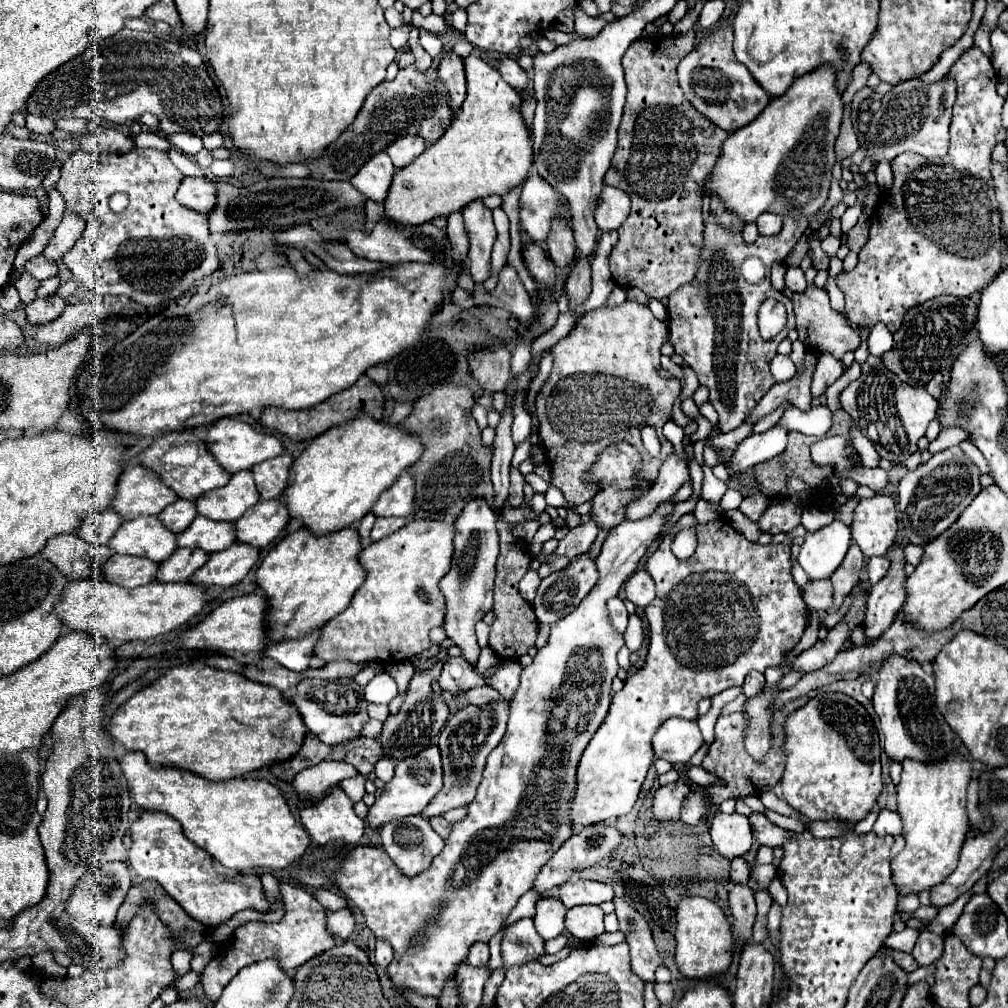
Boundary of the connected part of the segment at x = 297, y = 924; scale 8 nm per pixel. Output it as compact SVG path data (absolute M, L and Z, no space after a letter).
M281 884L281 894L285 902L285 916L279 922L251 921L239 926L233 932L233 938L227 946L223 946L215 958L205 966L203 974L199 976L199 982L203 984L203 992L211 1002L217 1002L223 988L229 984L229 980L245 966L275 958L279 962L279 968L283 972L293 972L303 962L311 960L319 952L325 952L327 948L333 948L337 940L325 930L325 910L323 906L303 888Z

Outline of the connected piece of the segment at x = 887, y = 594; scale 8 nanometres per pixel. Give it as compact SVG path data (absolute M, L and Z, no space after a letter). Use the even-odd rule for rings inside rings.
M895 544L891 552L887 552L887 558L891 560L891 568L883 580L879 580L867 598L867 612L863 622L863 632L867 642L871 644L877 640L895 620L895 614L903 606L905 600L905 560L903 560L903 548Z

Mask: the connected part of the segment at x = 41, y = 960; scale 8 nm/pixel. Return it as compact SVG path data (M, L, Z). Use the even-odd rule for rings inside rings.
M41 952L33 958L33 966L45 970L51 978L59 978L59 976L67 976L67 968L59 966L55 960L53 960L53 954L51 952Z

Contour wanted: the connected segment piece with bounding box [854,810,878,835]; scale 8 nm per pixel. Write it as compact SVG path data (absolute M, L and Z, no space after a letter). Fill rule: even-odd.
M872 810L865 819L855 825L854 832L858 835L872 831L873 825L877 819L877 811Z

